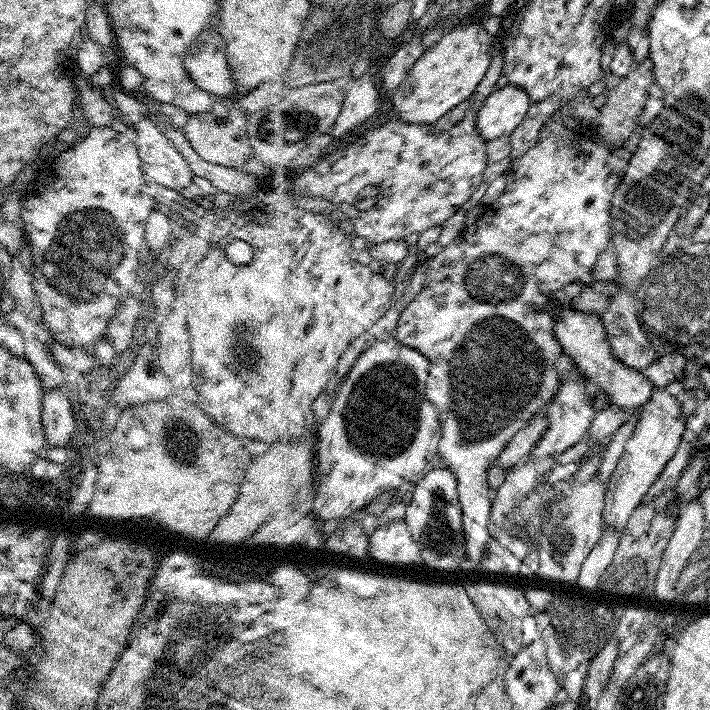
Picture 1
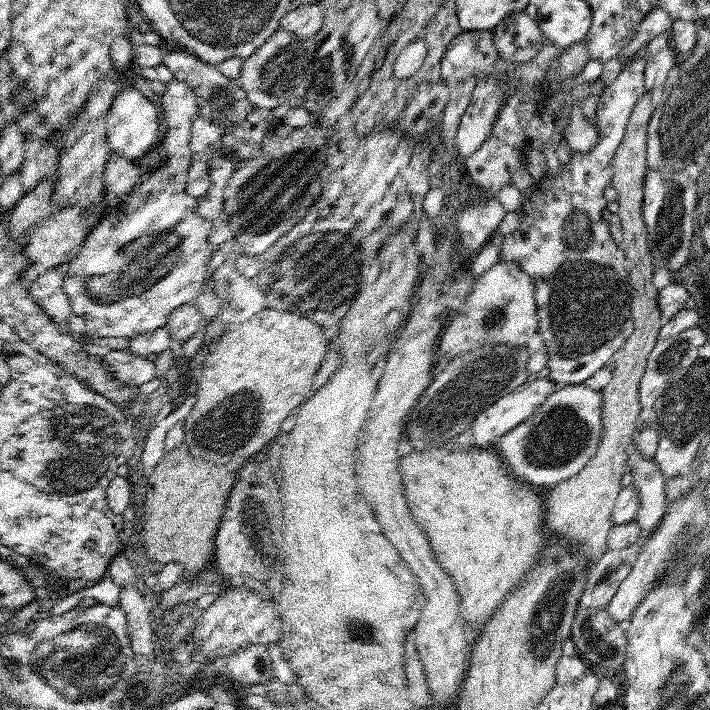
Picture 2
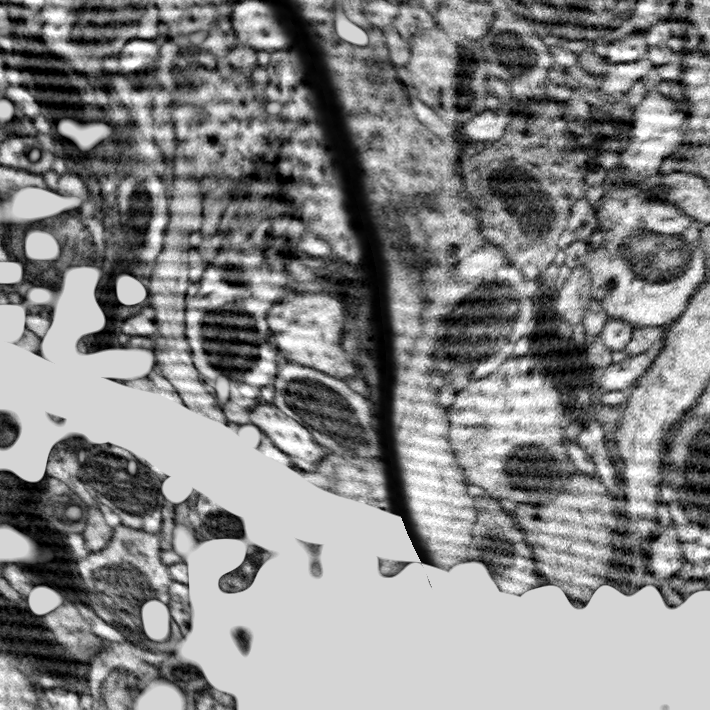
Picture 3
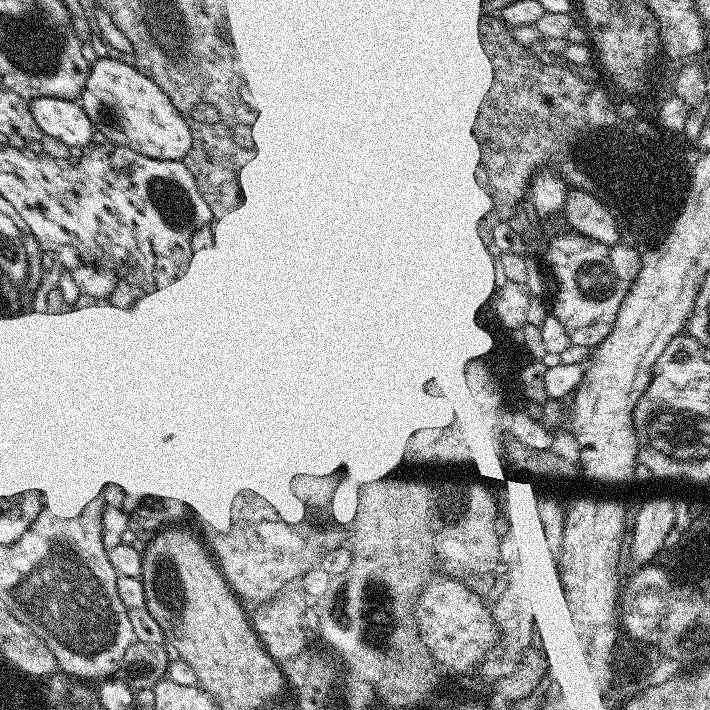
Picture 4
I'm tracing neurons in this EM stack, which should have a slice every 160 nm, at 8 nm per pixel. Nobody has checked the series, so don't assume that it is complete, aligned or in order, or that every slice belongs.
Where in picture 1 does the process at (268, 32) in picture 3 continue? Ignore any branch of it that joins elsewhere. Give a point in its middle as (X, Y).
(504, 110)

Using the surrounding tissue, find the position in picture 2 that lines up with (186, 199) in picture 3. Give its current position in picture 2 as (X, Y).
(628, 171)

